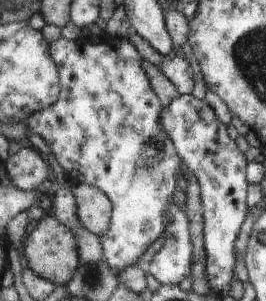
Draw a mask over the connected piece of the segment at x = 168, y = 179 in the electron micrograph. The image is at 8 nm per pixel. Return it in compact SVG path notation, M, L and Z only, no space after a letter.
M109 35L98 41L85 37L73 41L61 36L52 42L51 56L59 69L59 100L42 111L32 113L26 123L33 133L46 141L69 182L96 187L111 198L111 224L106 233L99 235L99 239L106 264L117 276L126 267L136 265L136 257L144 255L144 251L164 233L164 223L172 207L172 195L180 175L180 157L176 155L175 144L160 121L162 102L152 89L140 49L136 49L132 41Z

